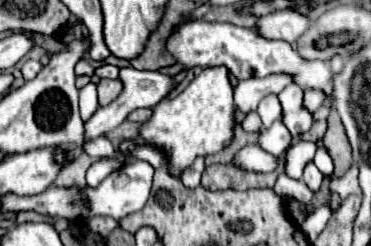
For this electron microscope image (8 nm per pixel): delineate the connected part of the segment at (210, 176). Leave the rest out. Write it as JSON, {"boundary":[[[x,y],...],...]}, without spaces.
{"boundary":[[[212,164],[202,174],[202,186],[210,190],[224,190],[224,188],[274,188],[274,182],[280,174],[280,168],[272,174],[258,174],[236,168],[232,164]]]}

